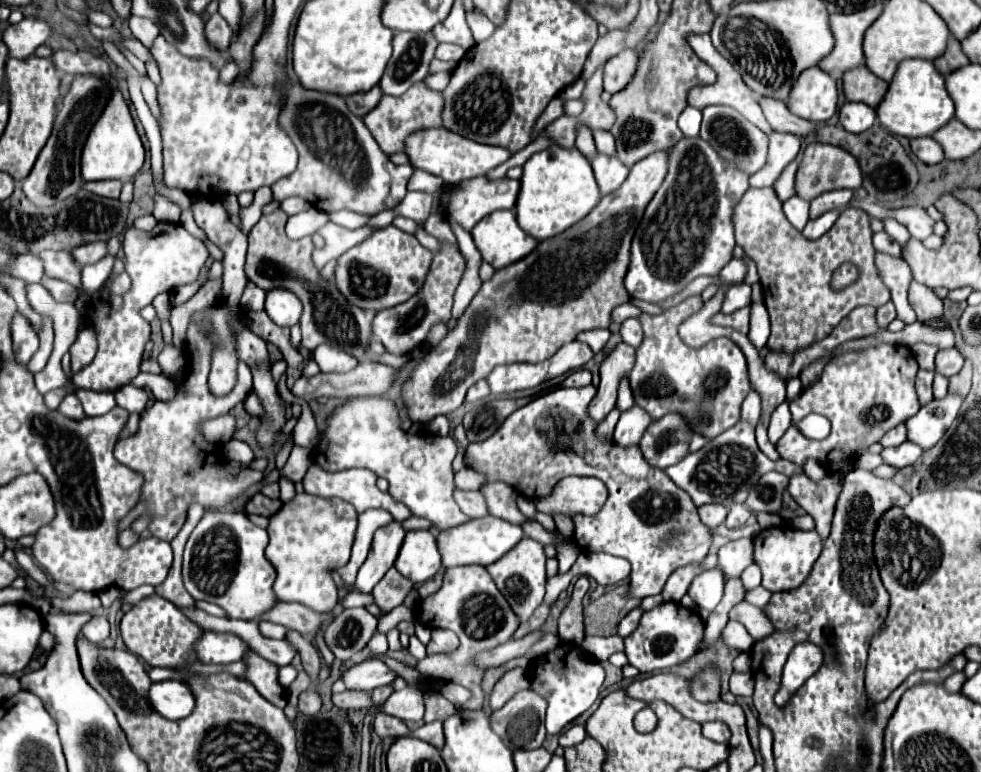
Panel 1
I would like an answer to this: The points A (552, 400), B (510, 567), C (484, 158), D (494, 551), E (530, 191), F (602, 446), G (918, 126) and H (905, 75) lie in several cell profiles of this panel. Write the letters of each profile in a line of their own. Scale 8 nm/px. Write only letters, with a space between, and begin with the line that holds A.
A F
B
C
D
E
G H

